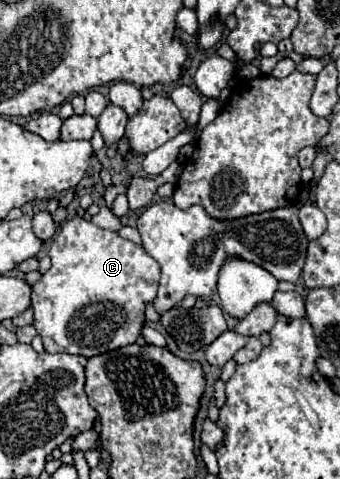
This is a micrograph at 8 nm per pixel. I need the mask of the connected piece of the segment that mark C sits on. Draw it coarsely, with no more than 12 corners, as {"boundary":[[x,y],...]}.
{"boundary":[[74,217],[32,285],[48,353],[138,339],[160,265]]}

